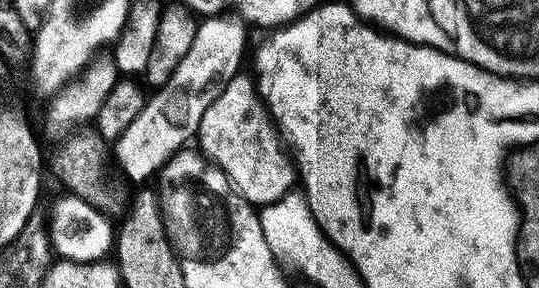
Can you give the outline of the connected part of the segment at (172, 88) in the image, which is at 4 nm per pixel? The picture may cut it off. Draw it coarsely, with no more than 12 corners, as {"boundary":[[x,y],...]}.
{"boundary":[[206,17],[113,154],[128,180],[198,133],[240,71],[246,25]]}

